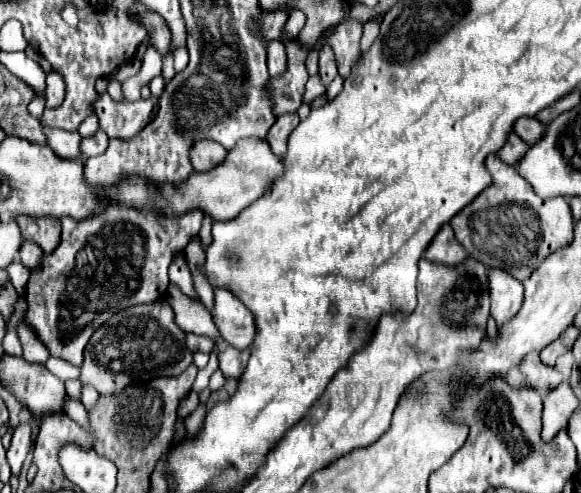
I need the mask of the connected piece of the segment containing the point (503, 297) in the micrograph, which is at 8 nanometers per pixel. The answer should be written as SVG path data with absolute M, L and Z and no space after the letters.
M490 268L486 274L490 292L490 314L496 320L496 324L504 324L520 310L524 286L504 270Z

